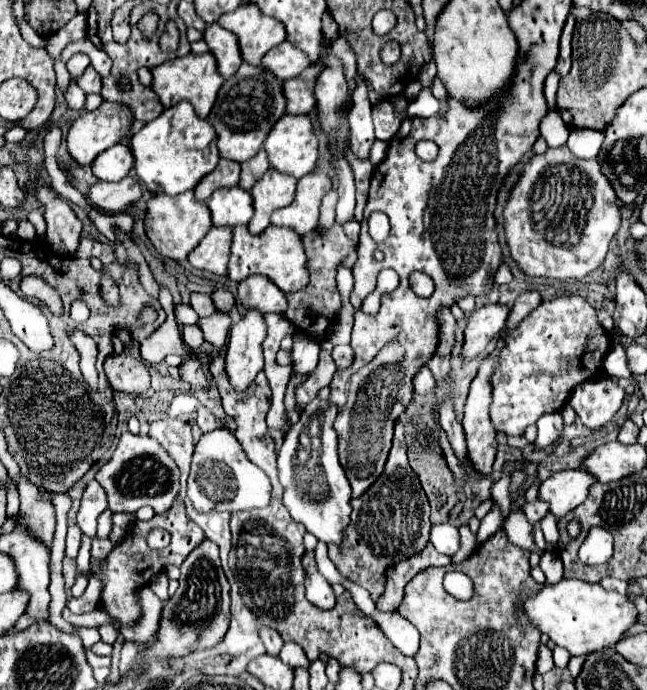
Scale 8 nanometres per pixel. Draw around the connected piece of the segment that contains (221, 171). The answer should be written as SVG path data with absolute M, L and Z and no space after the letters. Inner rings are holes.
M220 159L218 167L208 173L196 187L194 187L194 195L198 201L208 201L208 197L222 187L234 187L238 185L238 177L240 177L240 165L228 159Z

